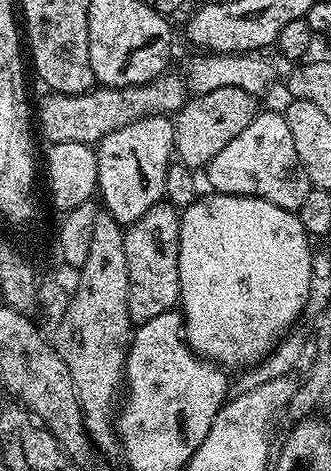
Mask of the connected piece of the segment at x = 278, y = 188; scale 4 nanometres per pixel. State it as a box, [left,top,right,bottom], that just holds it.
[205,113,313,212]

